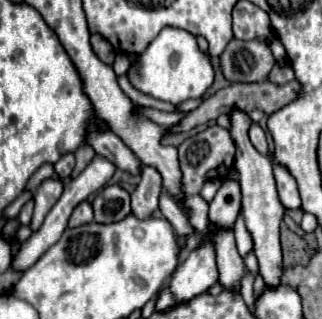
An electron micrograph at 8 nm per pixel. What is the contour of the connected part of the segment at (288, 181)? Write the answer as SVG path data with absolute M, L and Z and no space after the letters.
M276 165L274 177L276 177L276 185L278 185L278 197L280 197L280 203L284 205L284 209L300 209L302 203L300 203L298 187L296 187L296 181L292 179L292 175L288 173L288 169Z

